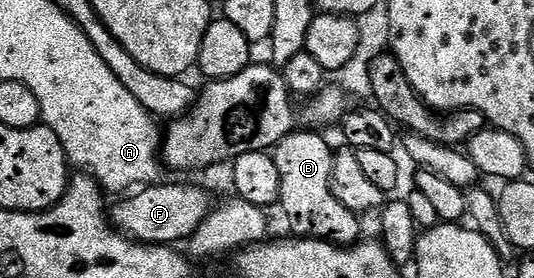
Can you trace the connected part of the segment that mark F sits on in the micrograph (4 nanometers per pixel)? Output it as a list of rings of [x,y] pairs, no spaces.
[[[178,182],[166,185],[147,185],[129,196],[123,197],[126,198],[123,202],[118,202],[115,206],[113,203],[108,214],[111,223],[127,238],[136,242],[144,242],[152,246],[185,243],[194,235],[196,228],[200,228],[200,224],[204,224],[204,220],[210,215],[212,209],[210,194],[198,186],[181,186]]]

